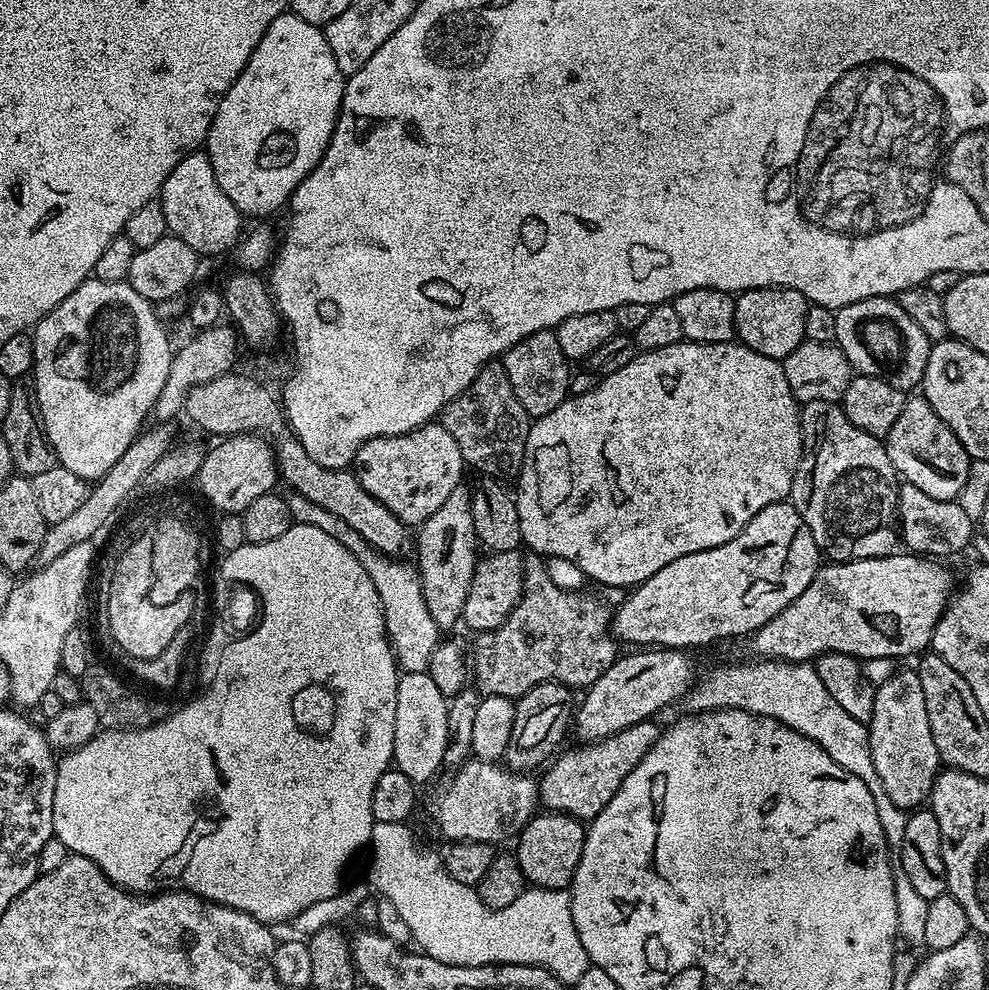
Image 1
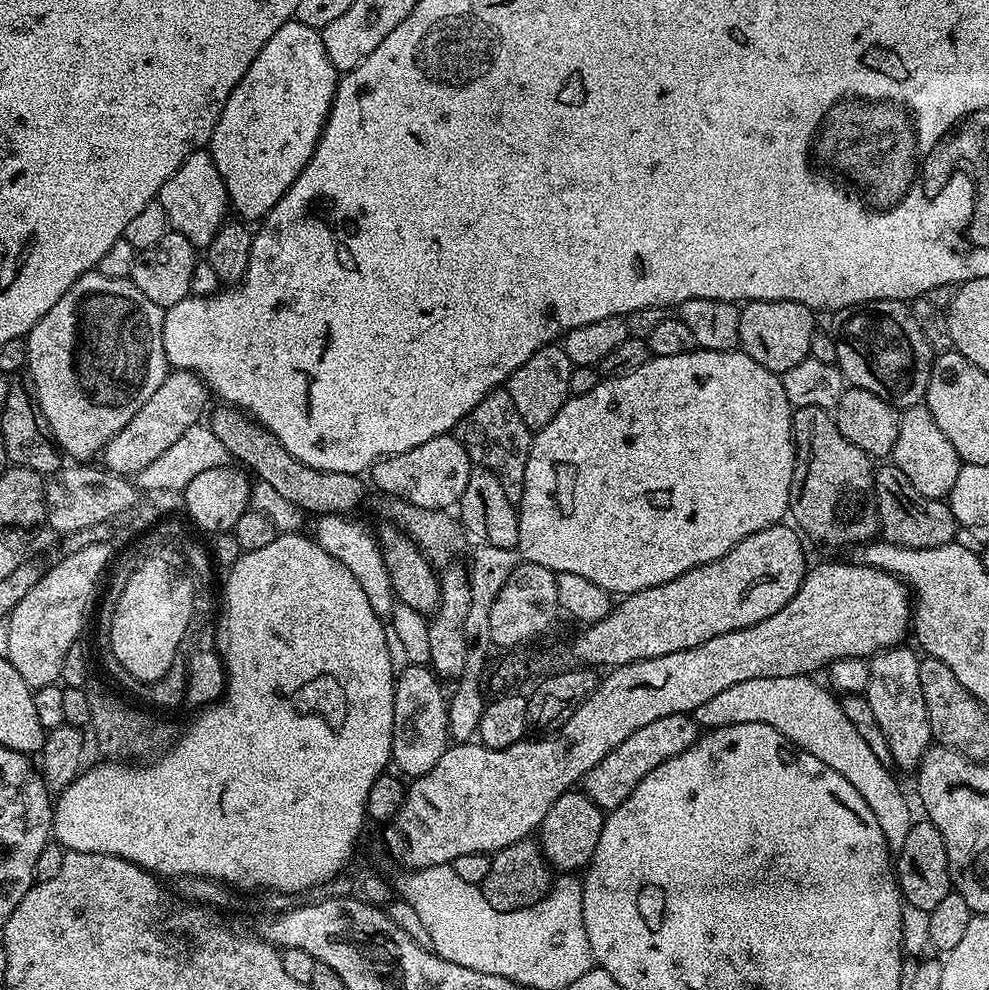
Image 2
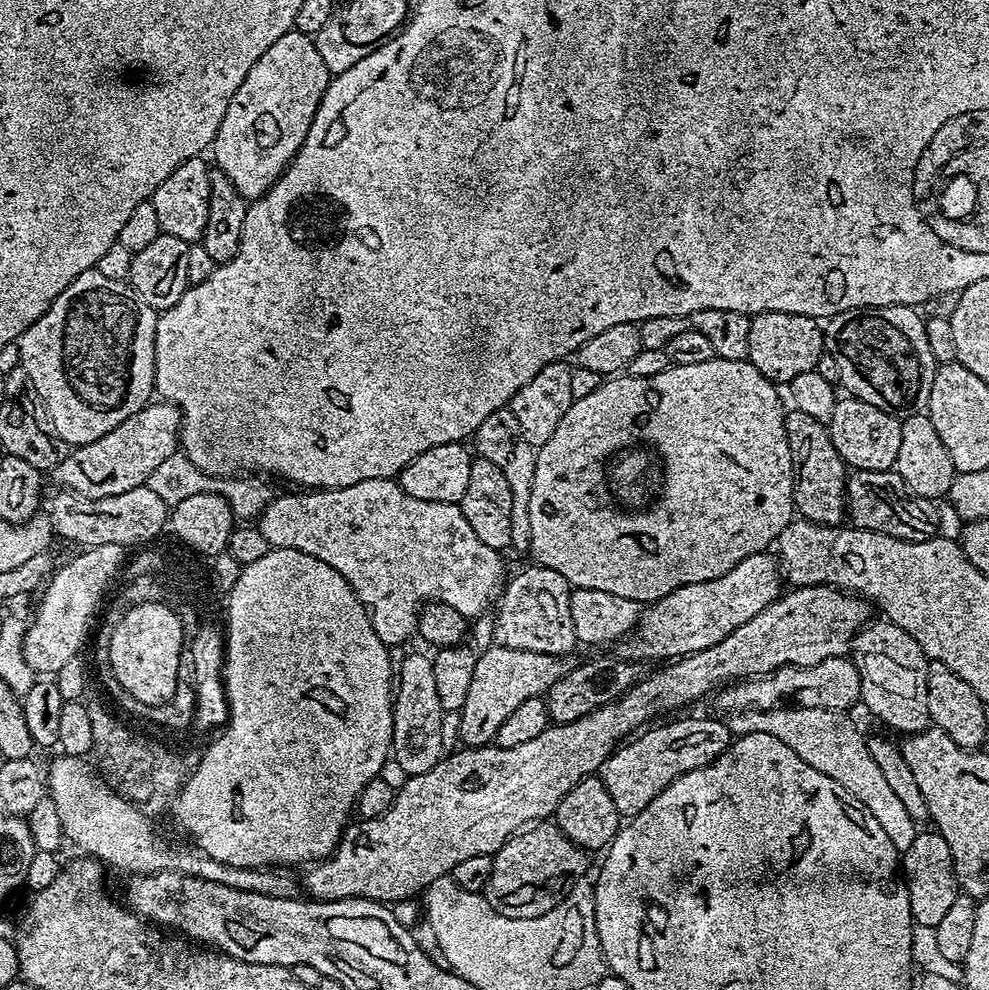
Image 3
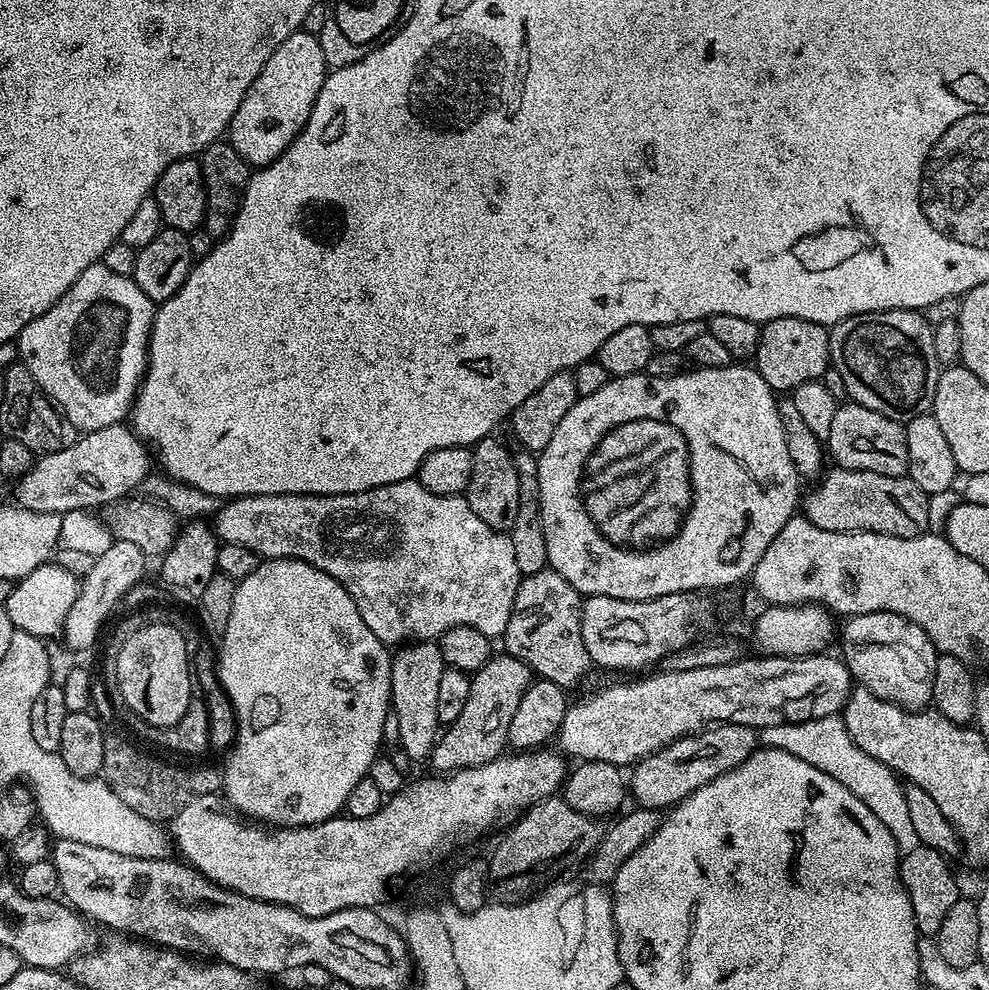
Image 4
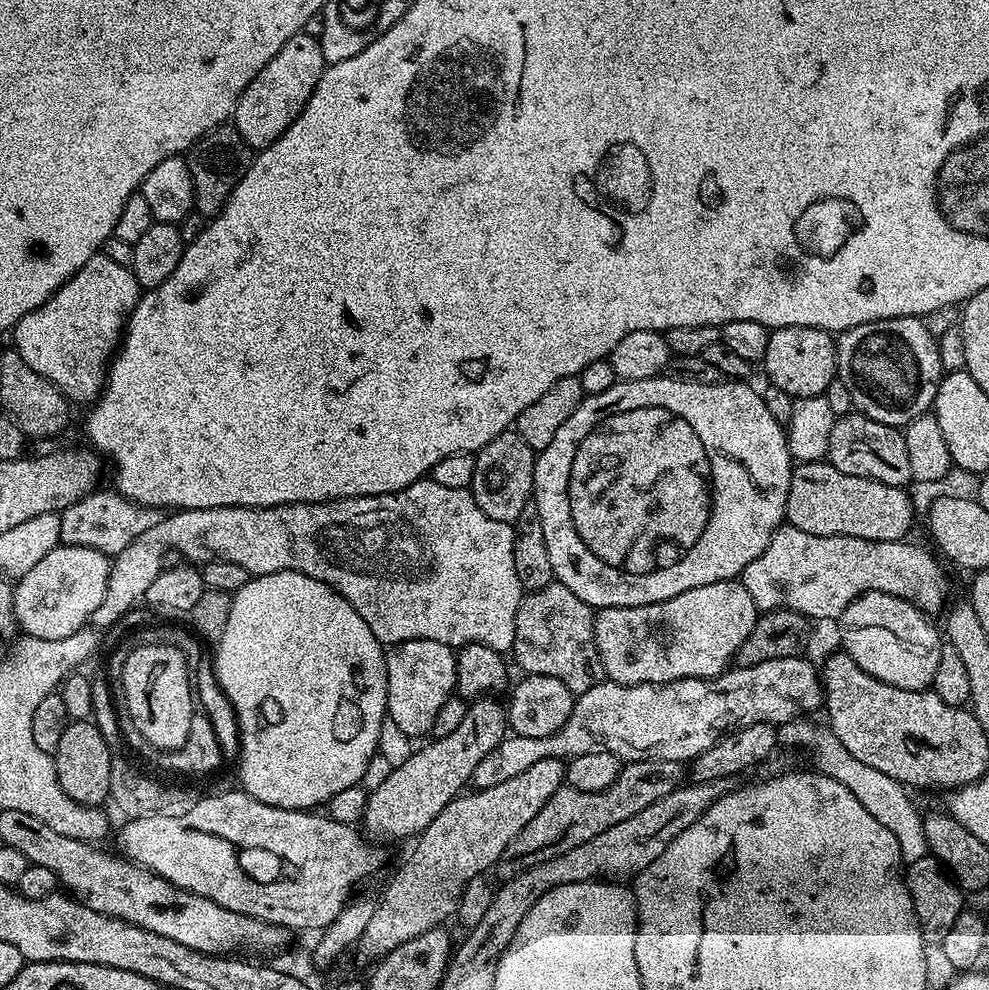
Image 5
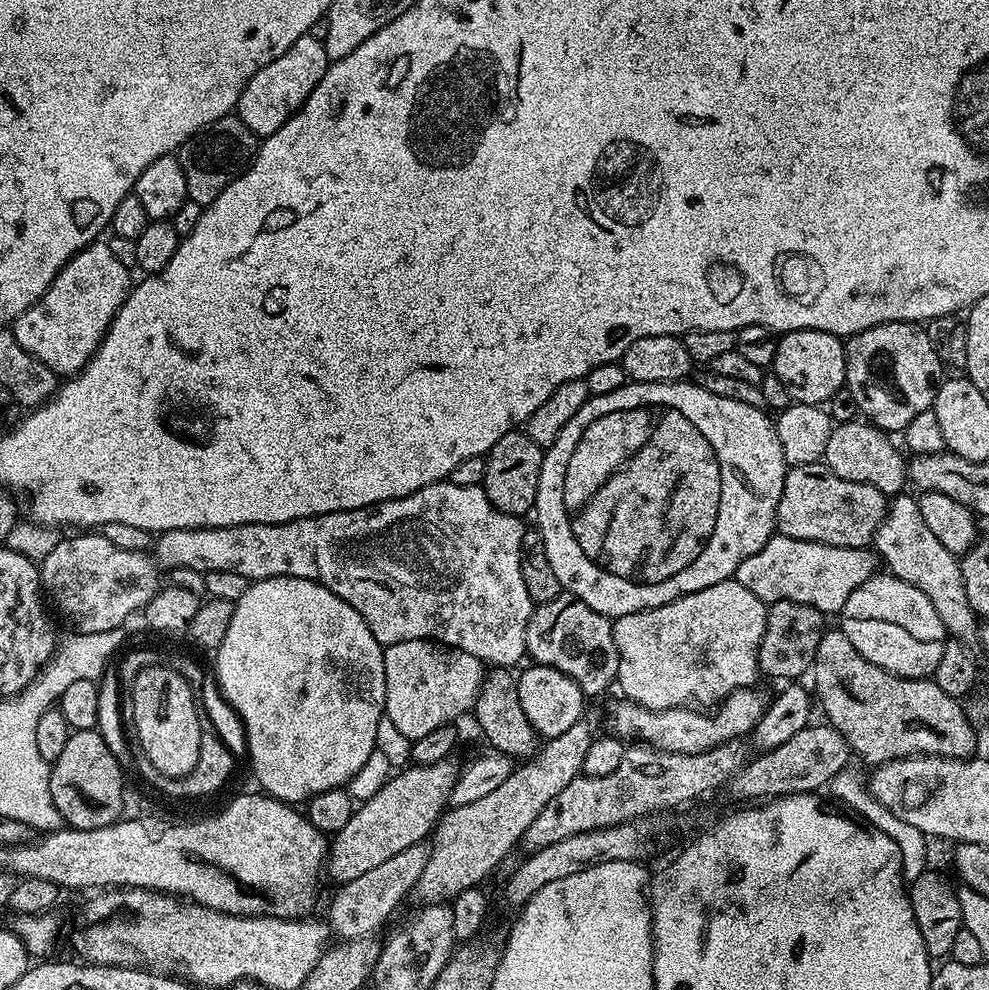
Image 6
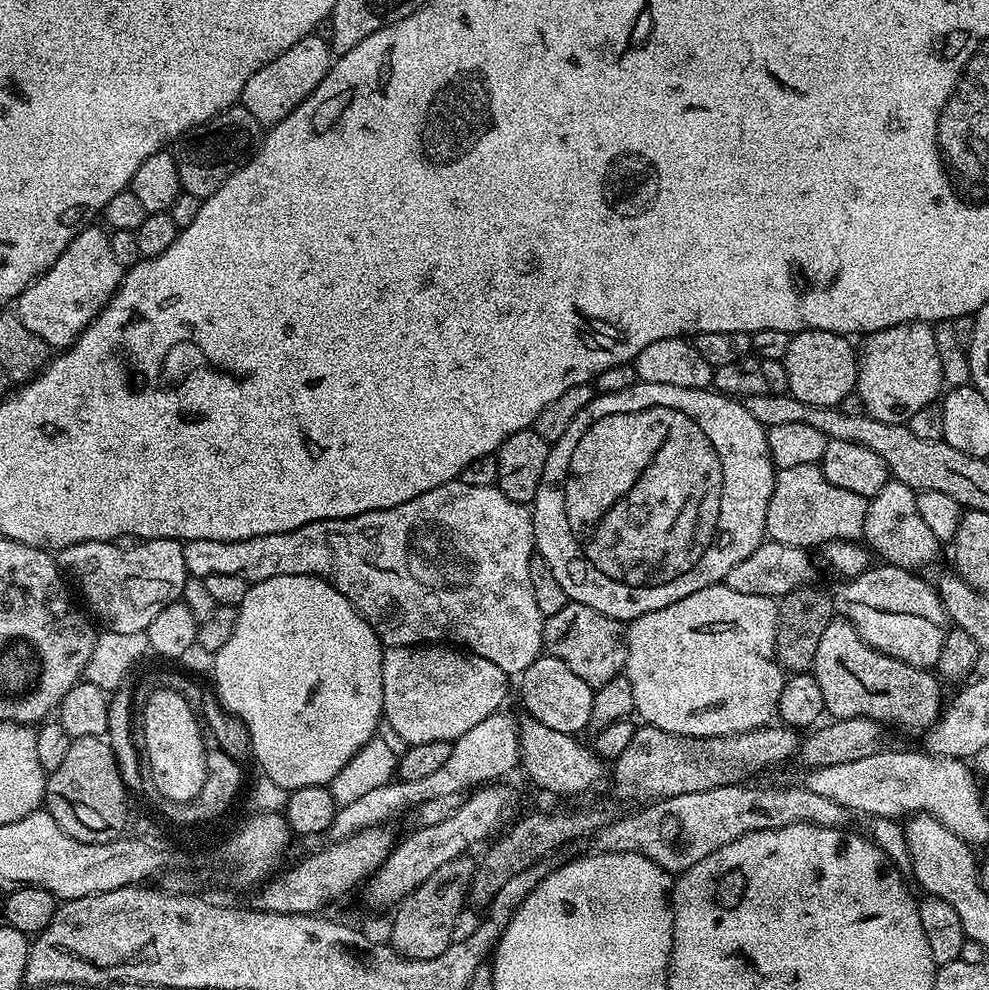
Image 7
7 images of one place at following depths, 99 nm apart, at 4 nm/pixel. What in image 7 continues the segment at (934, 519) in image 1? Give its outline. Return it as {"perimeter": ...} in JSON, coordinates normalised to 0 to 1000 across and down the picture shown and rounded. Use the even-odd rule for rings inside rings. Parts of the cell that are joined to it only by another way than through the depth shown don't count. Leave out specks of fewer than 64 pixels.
{"perimeter":[[[828,469],[790,473],[785,478],[783,495],[779,499],[779,511],[775,511],[772,536],[777,545],[814,556],[822,556],[821,554],[825,553],[828,555],[844,545],[869,546],[874,540],[878,506],[877,501],[862,499],[860,495],[851,495],[851,491],[843,491],[843,487],[835,484],[833,475]]]}

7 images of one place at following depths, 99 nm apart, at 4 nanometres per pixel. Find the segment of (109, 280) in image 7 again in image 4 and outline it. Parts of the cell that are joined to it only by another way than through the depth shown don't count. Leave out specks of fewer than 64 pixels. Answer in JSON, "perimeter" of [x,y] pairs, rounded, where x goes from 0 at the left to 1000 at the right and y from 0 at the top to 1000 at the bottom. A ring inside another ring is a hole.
{"perimeter":[[[104,265],[83,273],[83,277],[34,325],[30,325],[16,340],[19,367],[34,378],[34,386],[43,394],[49,403],[57,409],[62,420],[73,429],[78,437],[103,434],[107,430],[122,427],[132,417],[133,407],[146,382],[150,370],[150,340],[154,337],[156,308],[144,293],[140,293],[131,279],[115,277],[107,273]]]}

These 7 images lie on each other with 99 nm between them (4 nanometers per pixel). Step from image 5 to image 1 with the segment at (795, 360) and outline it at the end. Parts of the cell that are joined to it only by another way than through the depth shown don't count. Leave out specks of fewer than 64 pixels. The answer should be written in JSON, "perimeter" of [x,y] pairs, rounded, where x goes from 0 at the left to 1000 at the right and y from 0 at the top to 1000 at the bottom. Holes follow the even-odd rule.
{"perimeter":[[[763,291],[747,296],[743,300],[742,329],[744,330],[744,343],[754,348],[758,354],[766,354],[766,358],[775,358],[775,362],[793,365],[812,345],[813,330],[815,329],[815,313],[818,305],[807,293],[798,291]]]}

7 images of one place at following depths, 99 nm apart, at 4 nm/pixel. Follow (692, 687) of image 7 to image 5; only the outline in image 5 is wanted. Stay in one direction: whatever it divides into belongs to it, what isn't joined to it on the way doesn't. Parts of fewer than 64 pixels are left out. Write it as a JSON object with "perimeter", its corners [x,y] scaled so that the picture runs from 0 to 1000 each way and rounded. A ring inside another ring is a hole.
{"perimeter":[[[747,585],[702,592],[702,596],[694,596],[673,608],[606,615],[601,622],[601,644],[611,683],[620,691],[676,691],[690,685],[718,687],[736,678],[746,653],[762,636],[765,621],[762,604],[754,600],[754,592]]]}

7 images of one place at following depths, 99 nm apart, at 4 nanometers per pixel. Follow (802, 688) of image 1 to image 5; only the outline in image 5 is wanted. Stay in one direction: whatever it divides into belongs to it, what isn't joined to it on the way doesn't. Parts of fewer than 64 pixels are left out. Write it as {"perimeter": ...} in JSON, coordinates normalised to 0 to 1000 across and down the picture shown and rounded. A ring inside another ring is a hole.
{"perimeter":[[[798,725],[788,732],[788,751],[797,756],[814,756],[825,771],[822,772],[824,779],[843,786],[843,790],[851,790],[851,794],[855,794],[855,798],[859,798],[859,802],[863,802],[863,806],[868,806],[868,810],[872,810],[872,814],[876,814],[876,818],[880,818],[880,822],[884,822],[884,826],[908,846],[911,870],[921,871],[939,864],[934,824],[922,813],[915,793],[892,782],[892,778],[884,778],[884,774],[876,774],[876,770],[868,770],[868,766],[847,749],[841,736],[829,731],[824,731],[821,725]]]}

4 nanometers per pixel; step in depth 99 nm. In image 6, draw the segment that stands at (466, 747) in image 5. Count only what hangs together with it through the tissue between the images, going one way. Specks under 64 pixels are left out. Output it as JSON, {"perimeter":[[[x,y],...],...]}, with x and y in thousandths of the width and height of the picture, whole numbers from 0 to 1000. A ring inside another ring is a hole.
{"perimeter":[[[452,766],[438,772],[417,772],[393,784],[386,798],[367,809],[357,819],[354,830],[335,845],[330,866],[331,888],[333,885],[340,895],[358,891],[358,887],[378,879],[390,867],[411,859],[411,855],[430,852],[451,819],[455,798],[459,798],[463,776],[457,770]]]}

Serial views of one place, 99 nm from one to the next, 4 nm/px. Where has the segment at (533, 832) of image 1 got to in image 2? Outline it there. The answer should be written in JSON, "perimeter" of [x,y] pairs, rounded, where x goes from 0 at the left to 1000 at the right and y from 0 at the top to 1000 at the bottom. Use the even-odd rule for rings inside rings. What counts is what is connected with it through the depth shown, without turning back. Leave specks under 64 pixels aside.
{"perimeter":[[[588,798],[568,802],[568,806],[552,818],[552,826],[548,826],[544,837],[544,852],[551,870],[566,883],[582,883],[594,878],[601,867],[601,859],[605,859],[612,823],[612,817],[602,812]]]}

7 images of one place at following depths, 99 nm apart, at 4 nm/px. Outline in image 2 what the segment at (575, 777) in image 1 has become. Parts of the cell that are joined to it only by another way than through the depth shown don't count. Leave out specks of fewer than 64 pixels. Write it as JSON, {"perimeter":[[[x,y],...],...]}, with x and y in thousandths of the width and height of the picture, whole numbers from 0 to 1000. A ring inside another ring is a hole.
{"perimeter":[[[677,721],[673,725],[665,725],[665,729],[649,733],[649,737],[641,737],[641,741],[633,745],[633,749],[617,758],[617,762],[613,762],[613,766],[609,766],[609,770],[605,770],[601,778],[594,780],[588,789],[588,799],[609,817],[618,818],[629,814],[629,810],[637,806],[641,794],[645,794],[645,790],[649,790],[649,786],[657,782],[657,778],[690,762],[701,752],[705,742],[706,732],[699,722]]]}

